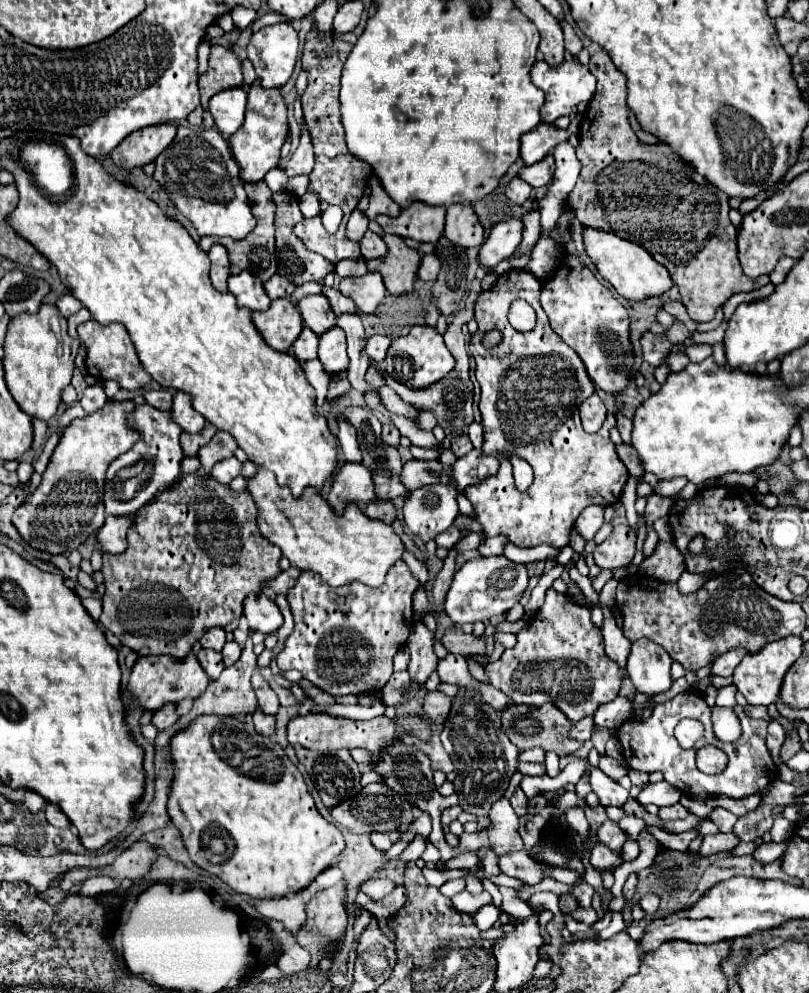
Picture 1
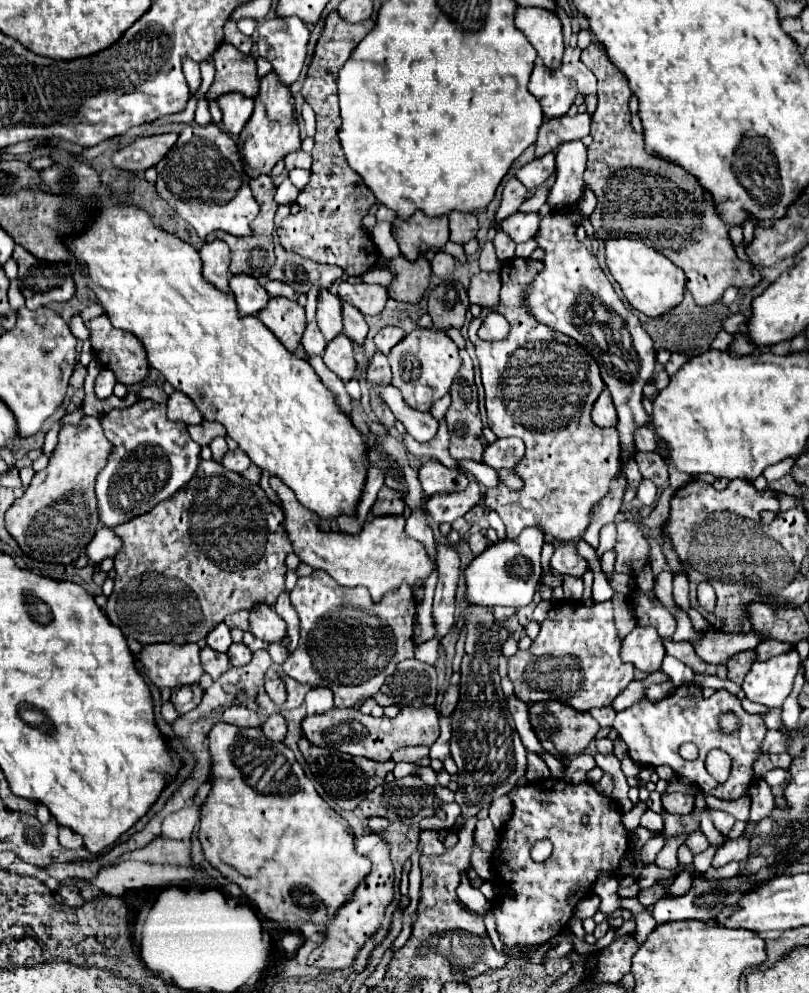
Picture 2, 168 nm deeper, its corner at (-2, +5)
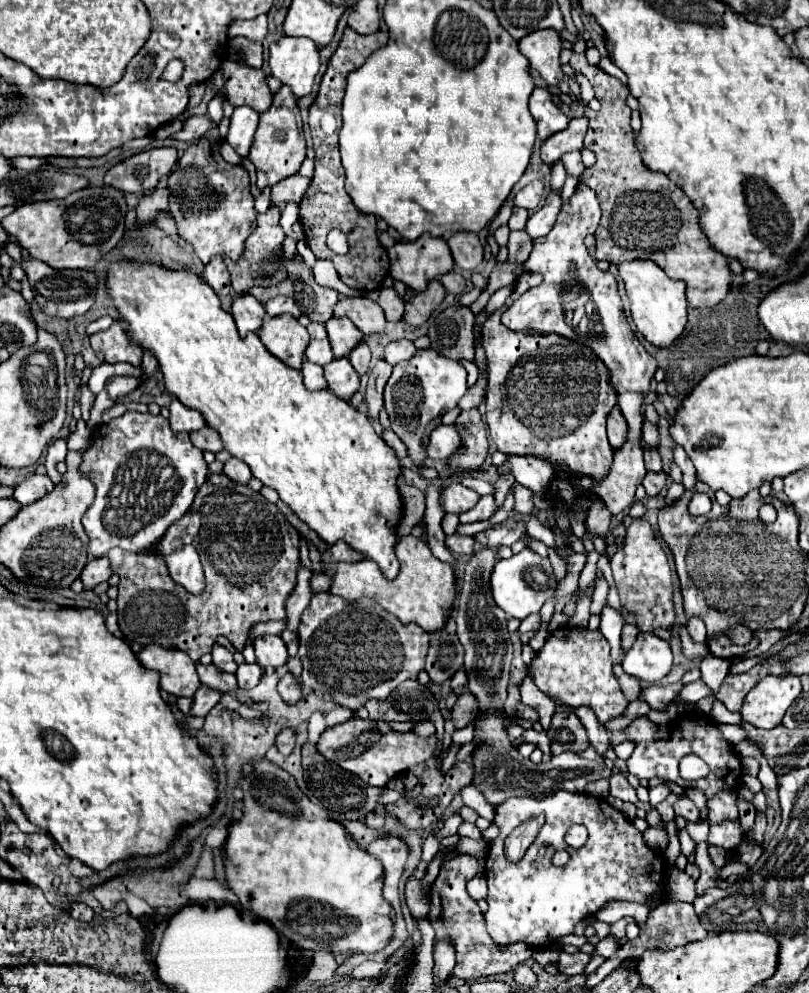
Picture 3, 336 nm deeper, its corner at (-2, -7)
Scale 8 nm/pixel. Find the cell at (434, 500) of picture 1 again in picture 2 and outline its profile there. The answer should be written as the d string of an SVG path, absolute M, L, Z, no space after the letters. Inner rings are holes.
M470 482L464 492L446 492L430 496L424 502L424 510L438 524L452 524L456 518L464 516L470 508L474 508L482 500L482 494L482 486L478 482Z

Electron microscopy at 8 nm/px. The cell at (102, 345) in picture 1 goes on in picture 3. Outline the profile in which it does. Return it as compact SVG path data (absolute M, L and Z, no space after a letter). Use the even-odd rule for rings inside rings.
M114 322L108 330L90 336L90 344L96 352L104 352L106 362L130 362L132 366L142 364L142 348L134 344L126 332L124 322Z

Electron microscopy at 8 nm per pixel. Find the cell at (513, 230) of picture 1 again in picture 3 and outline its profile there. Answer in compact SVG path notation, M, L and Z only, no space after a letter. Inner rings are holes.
M552 190L546 198L546 204L544 208L536 210L530 220L528 220L528 226L526 226L526 232L530 234L530 238L540 238L540 236L546 236L552 226L556 224L556 218L562 210L562 192L560 190Z

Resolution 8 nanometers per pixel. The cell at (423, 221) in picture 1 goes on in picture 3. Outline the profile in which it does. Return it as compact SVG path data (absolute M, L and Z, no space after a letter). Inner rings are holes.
M422 234L414 242L398 242L388 248L390 276L416 292L424 292L428 282L448 274L454 260L442 238Z

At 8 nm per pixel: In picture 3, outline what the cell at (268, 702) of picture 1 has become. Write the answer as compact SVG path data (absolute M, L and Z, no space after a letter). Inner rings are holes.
M286 672L278 682L278 692L288 704L294 704L302 696L302 686L296 682L296 678L290 672Z

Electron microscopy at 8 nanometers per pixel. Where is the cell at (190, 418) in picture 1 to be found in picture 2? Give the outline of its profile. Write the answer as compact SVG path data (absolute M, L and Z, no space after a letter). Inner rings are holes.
M172 392L168 398L168 418L172 422L184 422L184 424L200 424L202 414L194 406L194 402L182 394L182 392Z

